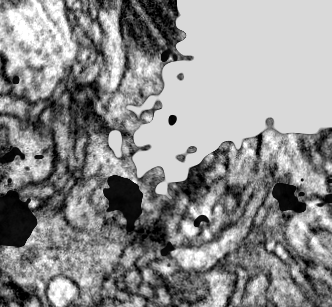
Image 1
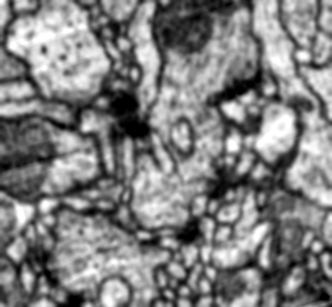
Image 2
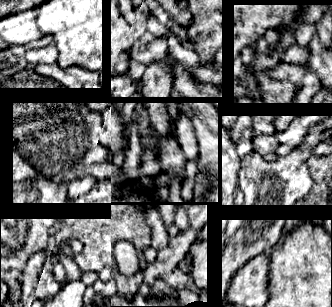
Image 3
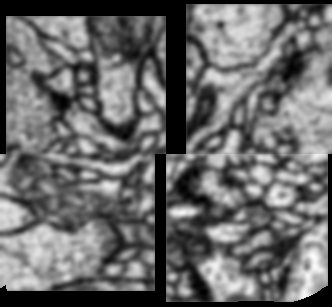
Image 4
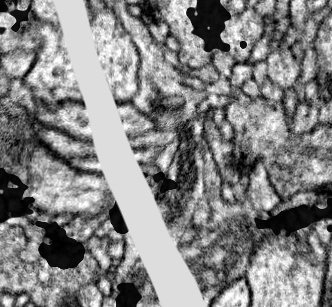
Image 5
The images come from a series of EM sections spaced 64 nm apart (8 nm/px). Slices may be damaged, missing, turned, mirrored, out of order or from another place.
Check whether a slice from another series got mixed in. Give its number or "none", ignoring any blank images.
none

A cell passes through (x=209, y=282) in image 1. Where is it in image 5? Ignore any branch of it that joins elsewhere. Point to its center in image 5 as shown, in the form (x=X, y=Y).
(x=232, y=306)

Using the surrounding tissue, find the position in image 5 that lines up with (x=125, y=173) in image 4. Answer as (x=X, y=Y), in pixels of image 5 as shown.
(x=208, y=184)

